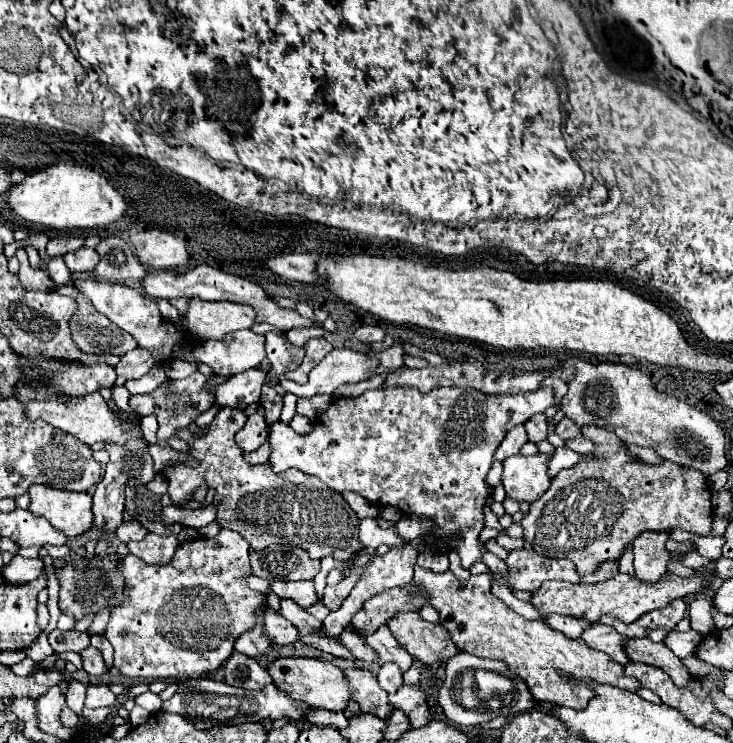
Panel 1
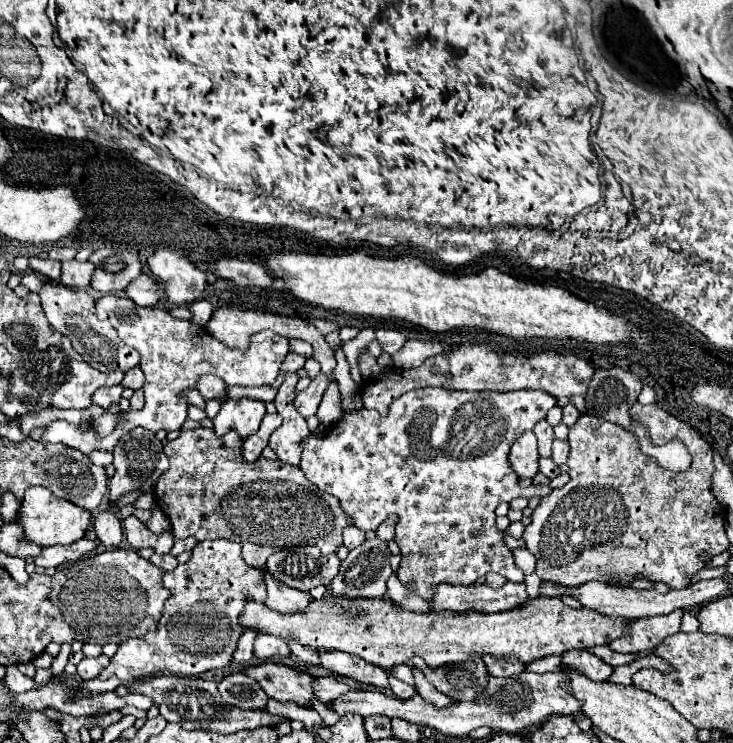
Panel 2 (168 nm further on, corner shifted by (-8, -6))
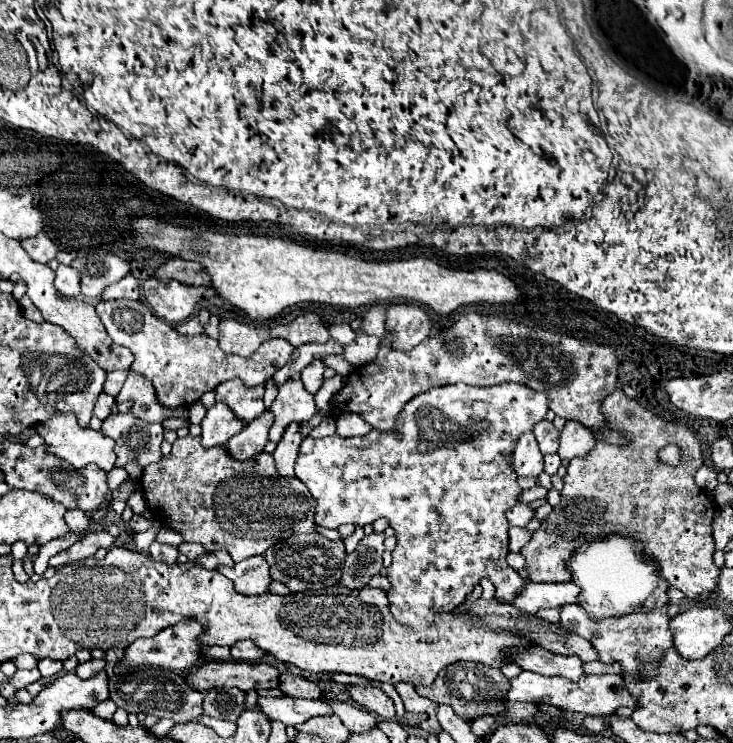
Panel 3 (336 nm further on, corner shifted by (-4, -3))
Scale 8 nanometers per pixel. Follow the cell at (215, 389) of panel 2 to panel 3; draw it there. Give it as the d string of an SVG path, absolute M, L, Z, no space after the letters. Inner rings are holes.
M239 378L227 380L215 388L217 400L227 404L239 416L239 420L243 420L243 424L249 424L253 418L265 412L263 392L265 386L247 388Z

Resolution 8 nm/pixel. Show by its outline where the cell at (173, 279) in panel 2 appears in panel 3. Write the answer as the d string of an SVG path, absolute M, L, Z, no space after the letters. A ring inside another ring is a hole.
M149 278L143 284L143 300L151 306L153 314L169 324L185 322L195 314L197 302L203 298L205 288L193 288L179 282L163 286L159 280Z

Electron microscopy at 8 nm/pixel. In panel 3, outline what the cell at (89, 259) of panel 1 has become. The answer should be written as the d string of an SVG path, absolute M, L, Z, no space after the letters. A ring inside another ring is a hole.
M59 264L57 276L55 276L55 288L65 298L81 298L79 272L75 272L75 268L71 268L71 266Z

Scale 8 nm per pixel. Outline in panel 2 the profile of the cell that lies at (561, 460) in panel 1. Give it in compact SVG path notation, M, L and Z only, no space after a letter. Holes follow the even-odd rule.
M415 389L409 391L407 395L401 395L395 403L391 403L389 413L383 417L377 411L371 409L357 409L357 411L343 411L343 415L327 429L327 433L323 435L309 435L307 439L303 439L301 443L301 471L305 473L305 477L315 483L321 491L327 491L331 495L335 495L341 503L341 507L345 509L345 513L353 519L353 525L359 527L361 531L377 531L377 527L389 517L389 515L397 515L399 523L395 529L395 541L401 549L401 569L397 573L399 581L405 585L415 585L415 593L423 599L431 599L431 585L437 583L453 583L453 585L471 585L475 583L477 577L495 571L501 573L503 577L507 577L513 583L523 583L525 575L521 573L521 569L517 569L517 565L513 563L511 557L511 549L505 545L503 541L503 533L497 529L495 525L495 509L499 503L509 503L517 497L523 499L533 499L539 497L543 499L545 495L549 495L549 491L553 489L551 485L535 485L531 483L531 487L521 487L517 483L517 475L511 471L509 467L509 449L515 443L515 439L519 439L519 435L523 435L525 431L531 431L535 423L539 423L541 419L545 419L547 411L551 407L555 407L555 397L547 395L545 391L511 391L511 393L493 393L493 391L479 391L479 393L469 393L469 391L449 391L449 389Z

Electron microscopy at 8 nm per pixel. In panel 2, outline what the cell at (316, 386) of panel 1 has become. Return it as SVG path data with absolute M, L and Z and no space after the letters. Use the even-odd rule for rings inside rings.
M319 373L315 379L311 379L309 387L295 397L295 407L303 417L315 415L315 411L321 403L321 397L325 395L325 389L329 383L331 383L331 377L327 377L325 373Z

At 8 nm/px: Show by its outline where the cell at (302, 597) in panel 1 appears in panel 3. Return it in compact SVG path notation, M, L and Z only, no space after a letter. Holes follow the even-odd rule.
M251 556L233 566L219 566L217 570L233 582L239 594L259 596L259 594L265 594L269 588L271 576L263 556Z

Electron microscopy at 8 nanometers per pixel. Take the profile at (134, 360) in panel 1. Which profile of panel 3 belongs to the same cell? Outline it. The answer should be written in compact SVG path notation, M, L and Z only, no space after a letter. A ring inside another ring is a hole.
M117 370L117 372L107 372L105 384L103 384L103 392L107 392L109 396L117 396L119 390L123 388L125 380L127 380L127 370Z

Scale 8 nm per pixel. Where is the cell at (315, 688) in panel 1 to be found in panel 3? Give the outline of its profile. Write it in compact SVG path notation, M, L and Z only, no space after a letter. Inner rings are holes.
M203 662L193 672L185 672L183 678L191 688L197 692L213 690L213 688L239 688L259 690L259 688L277 688L279 686L279 672L271 664L265 662Z

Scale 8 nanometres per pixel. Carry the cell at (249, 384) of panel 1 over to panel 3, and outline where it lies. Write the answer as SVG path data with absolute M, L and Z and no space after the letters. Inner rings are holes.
M217 402L213 408L207 410L207 414L201 422L201 430L203 430L201 432L201 444L205 448L223 446L223 444L227 444L227 440L231 436L241 432L243 426L245 424L241 420L237 420L225 404Z

